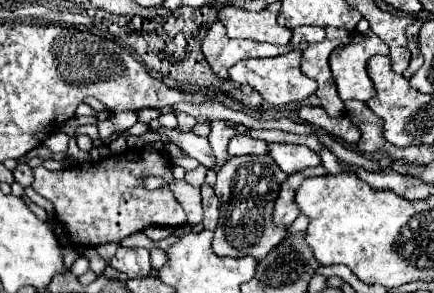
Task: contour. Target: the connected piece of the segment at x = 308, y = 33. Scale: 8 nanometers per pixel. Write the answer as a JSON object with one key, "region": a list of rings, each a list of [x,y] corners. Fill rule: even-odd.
{"region":[[[306,25],[306,27],[298,27],[292,31],[292,39],[290,45],[298,47],[298,45],[308,45],[308,43],[316,43],[324,39],[324,27],[314,27],[314,25]]]}

